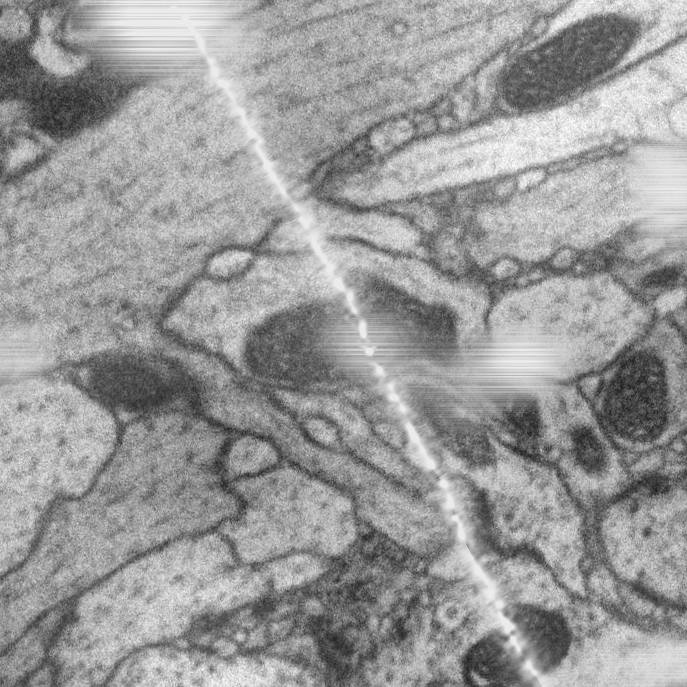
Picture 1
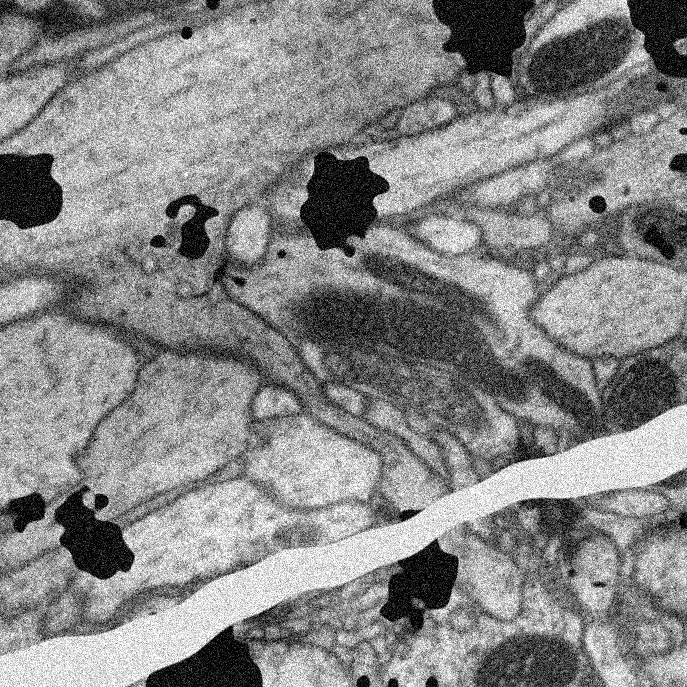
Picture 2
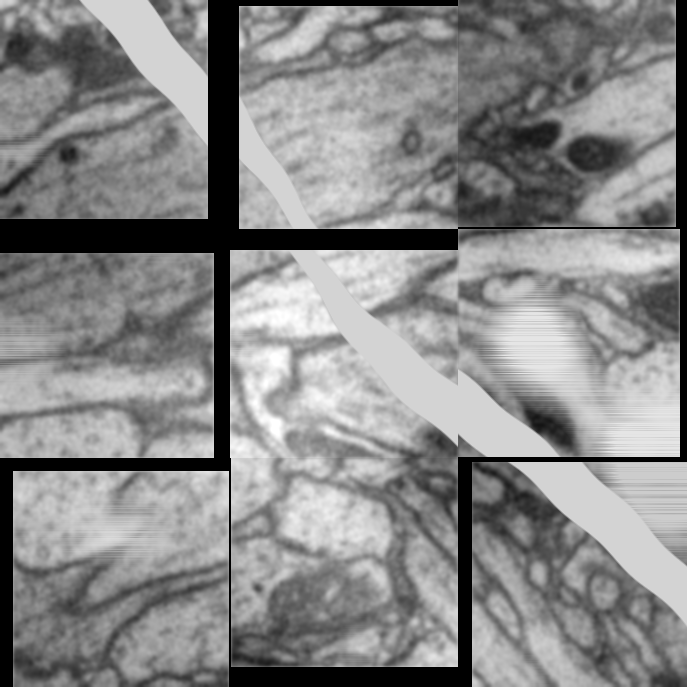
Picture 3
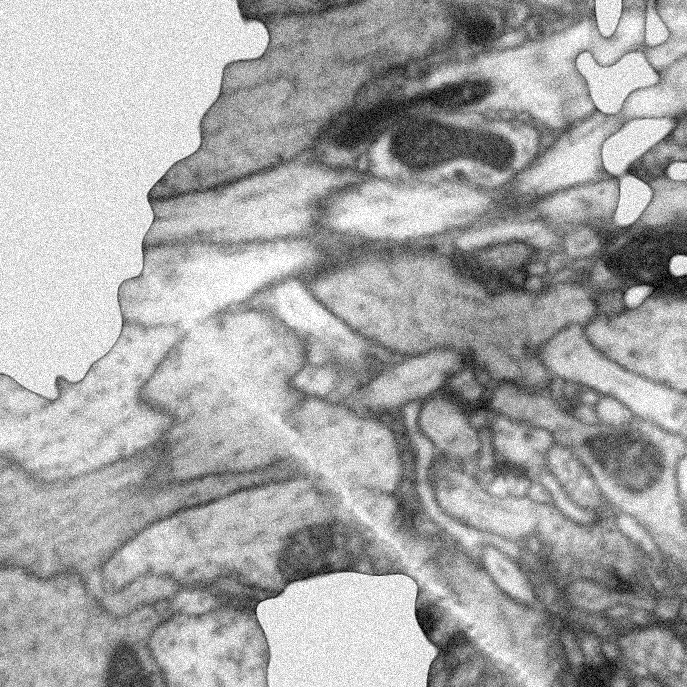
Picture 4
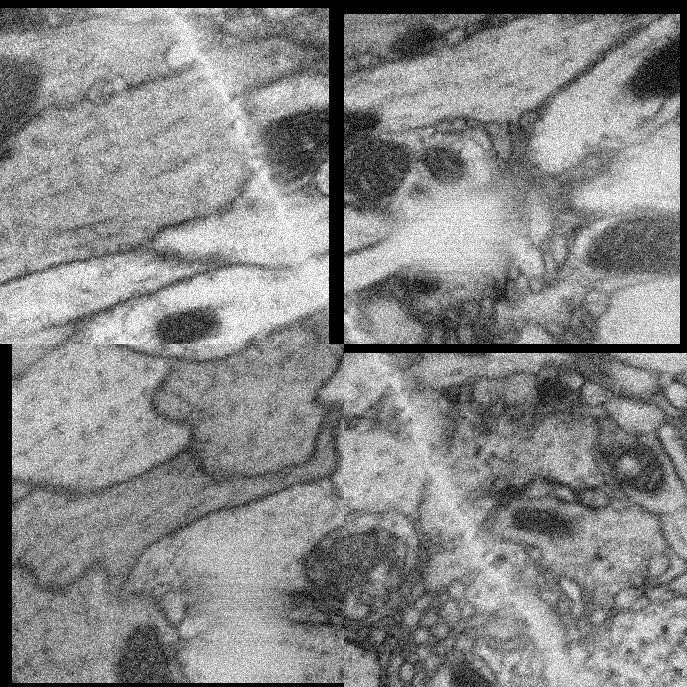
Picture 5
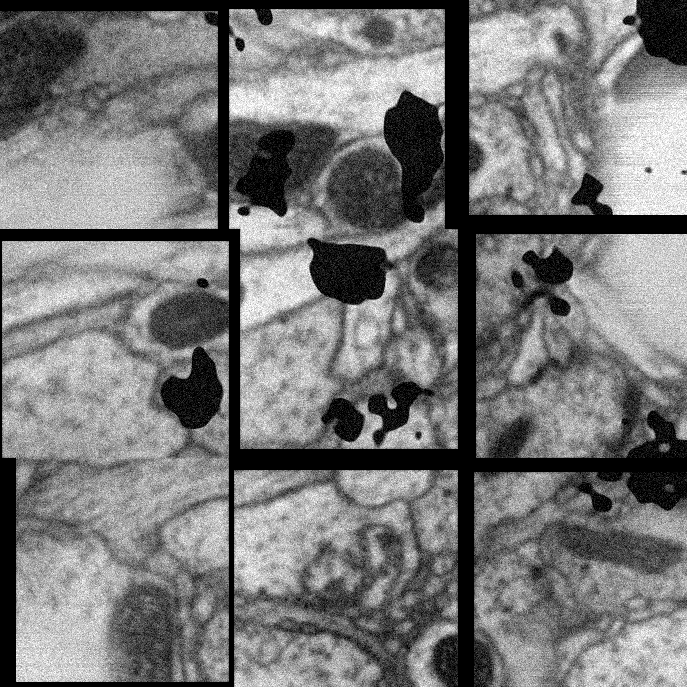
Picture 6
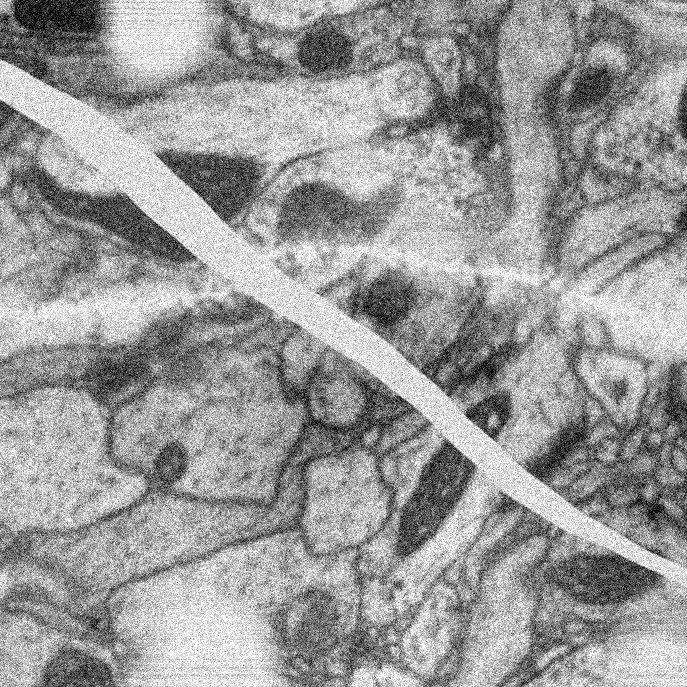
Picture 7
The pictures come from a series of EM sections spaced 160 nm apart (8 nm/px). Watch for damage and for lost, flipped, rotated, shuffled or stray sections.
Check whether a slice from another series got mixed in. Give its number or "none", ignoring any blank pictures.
none

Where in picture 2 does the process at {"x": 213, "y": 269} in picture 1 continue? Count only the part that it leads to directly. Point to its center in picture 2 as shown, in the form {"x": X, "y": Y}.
{"x": 247, "y": 241}

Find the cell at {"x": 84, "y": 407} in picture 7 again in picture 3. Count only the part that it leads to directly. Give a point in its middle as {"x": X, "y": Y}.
{"x": 45, "y": 496}

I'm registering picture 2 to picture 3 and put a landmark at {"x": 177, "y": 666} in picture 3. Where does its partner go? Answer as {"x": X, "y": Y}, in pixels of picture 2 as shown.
{"x": 166, "y": 572}

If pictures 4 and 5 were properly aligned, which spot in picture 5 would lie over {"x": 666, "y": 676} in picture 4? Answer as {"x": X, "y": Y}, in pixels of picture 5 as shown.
{"x": 686, "y": 658}

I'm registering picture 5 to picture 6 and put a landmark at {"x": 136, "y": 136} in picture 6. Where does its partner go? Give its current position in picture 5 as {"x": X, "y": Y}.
{"x": 137, "y": 141}

